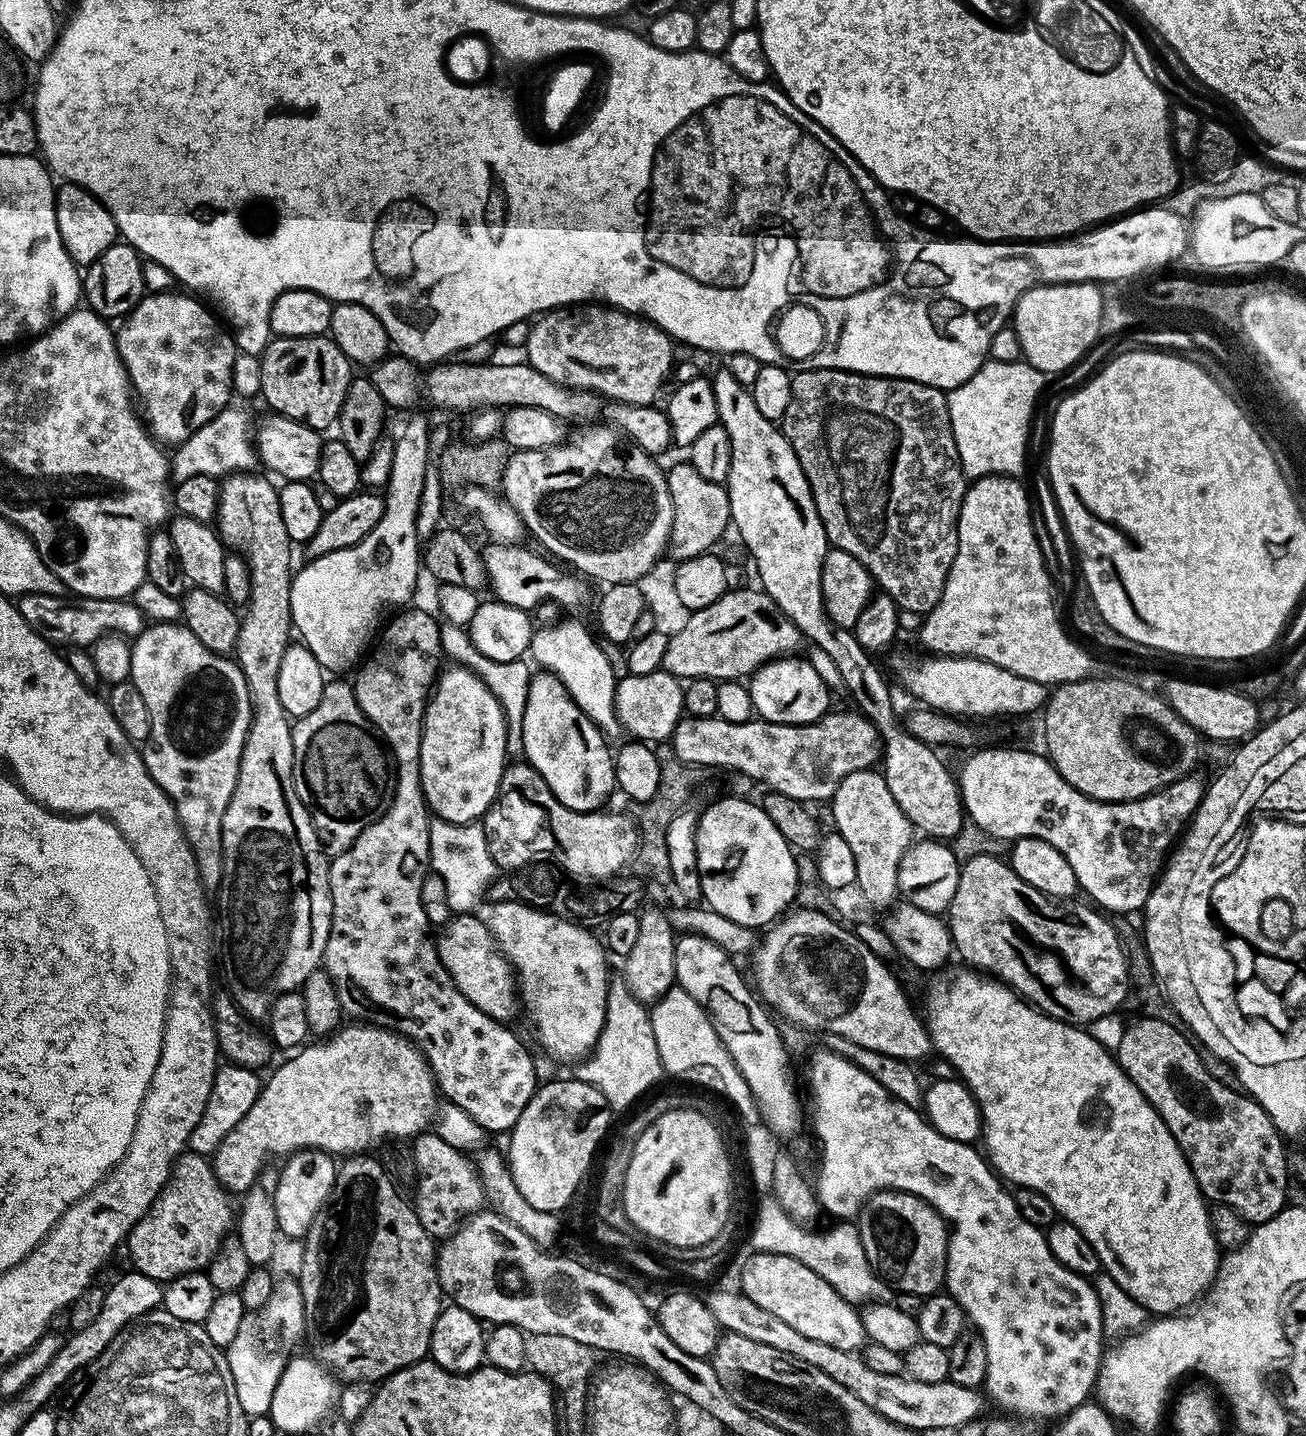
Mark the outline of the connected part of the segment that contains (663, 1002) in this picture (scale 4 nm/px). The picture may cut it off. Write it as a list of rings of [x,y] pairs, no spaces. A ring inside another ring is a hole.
[[[674,986],[667,995],[651,1005],[650,1013],[663,1071],[668,1076],[669,1074],[680,1076],[683,1072],[694,1071],[695,1068],[701,1068],[704,1072],[713,1072],[720,1079],[721,1086],[725,1088],[723,1099],[733,1109],[736,1107],[748,1119],[746,1121],[755,1121],[758,1109],[750,1086],[746,1086],[738,1066],[730,1058],[728,1047],[718,1038],[711,1015],[705,1012],[702,1005],[685,988]]]

